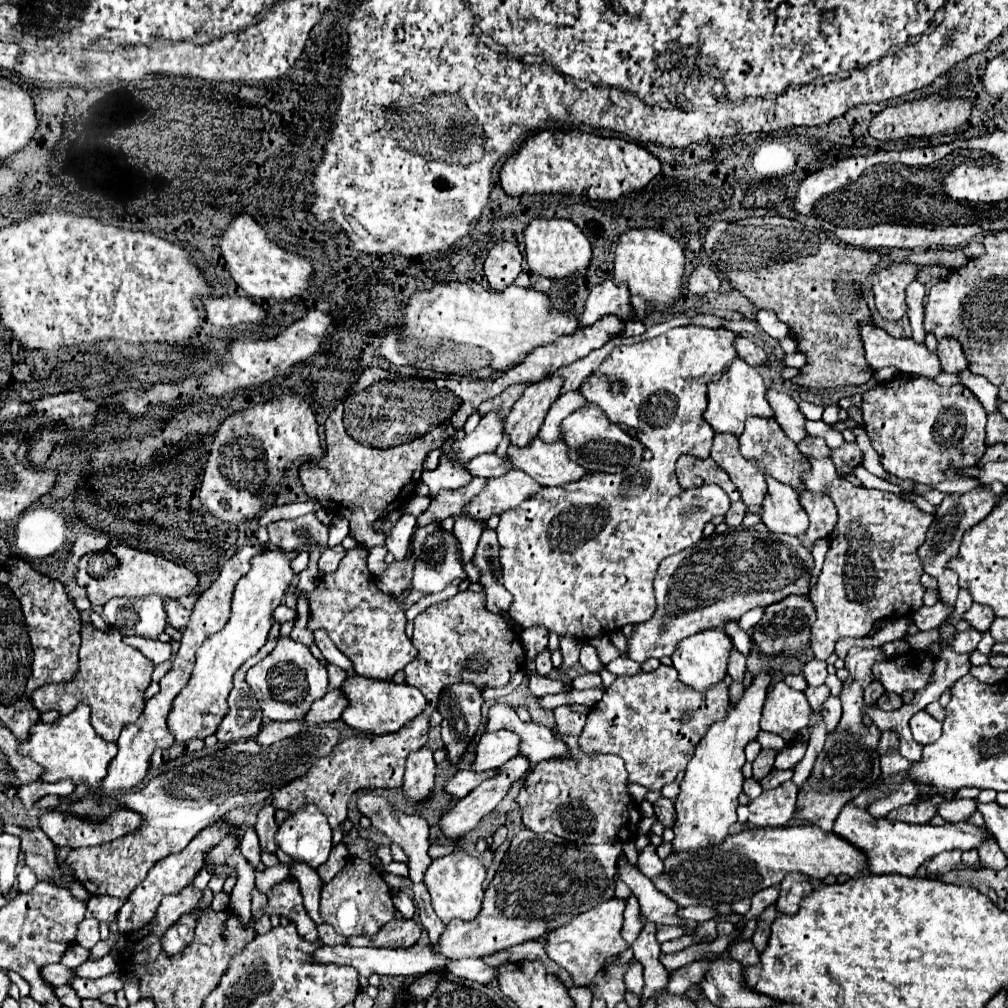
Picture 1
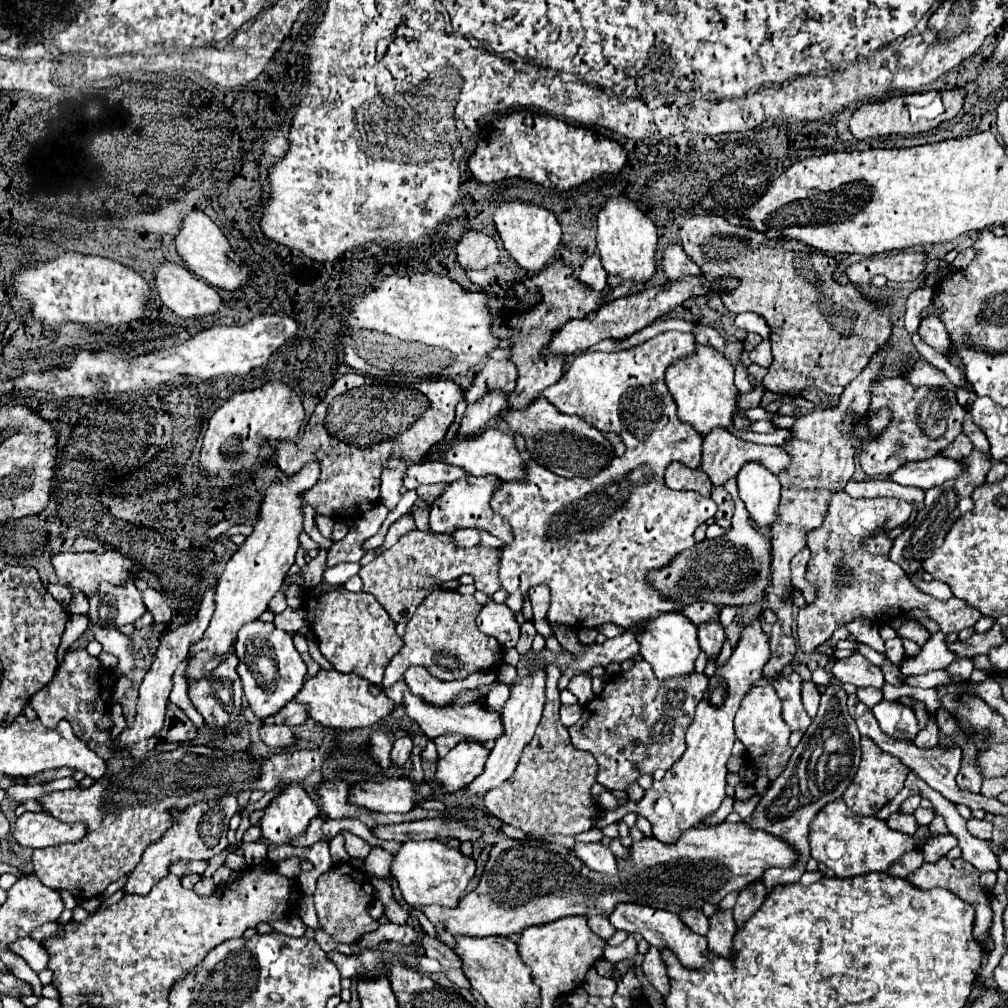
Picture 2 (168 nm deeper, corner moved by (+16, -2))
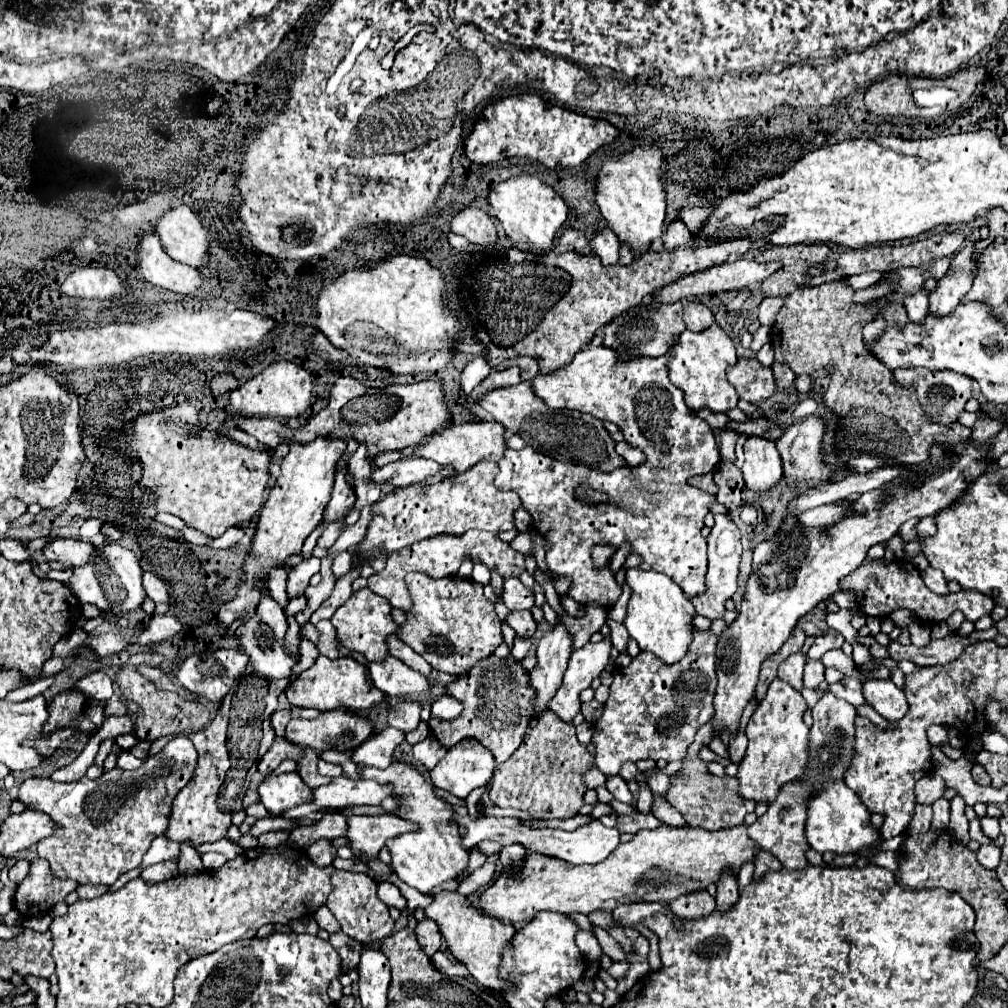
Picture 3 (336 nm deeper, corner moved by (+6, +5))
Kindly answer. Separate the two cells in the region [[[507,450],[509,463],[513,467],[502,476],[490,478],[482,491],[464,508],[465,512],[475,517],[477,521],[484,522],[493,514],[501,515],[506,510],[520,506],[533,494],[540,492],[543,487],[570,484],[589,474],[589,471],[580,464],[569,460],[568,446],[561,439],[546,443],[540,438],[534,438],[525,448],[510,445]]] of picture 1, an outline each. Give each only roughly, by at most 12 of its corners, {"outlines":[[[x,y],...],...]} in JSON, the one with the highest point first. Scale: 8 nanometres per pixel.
{"outlines":[[[561,439],[510,445],[509,463],[543,487],[589,474]],[[512,467],[490,478],[464,510],[484,522],[542,488]]]}

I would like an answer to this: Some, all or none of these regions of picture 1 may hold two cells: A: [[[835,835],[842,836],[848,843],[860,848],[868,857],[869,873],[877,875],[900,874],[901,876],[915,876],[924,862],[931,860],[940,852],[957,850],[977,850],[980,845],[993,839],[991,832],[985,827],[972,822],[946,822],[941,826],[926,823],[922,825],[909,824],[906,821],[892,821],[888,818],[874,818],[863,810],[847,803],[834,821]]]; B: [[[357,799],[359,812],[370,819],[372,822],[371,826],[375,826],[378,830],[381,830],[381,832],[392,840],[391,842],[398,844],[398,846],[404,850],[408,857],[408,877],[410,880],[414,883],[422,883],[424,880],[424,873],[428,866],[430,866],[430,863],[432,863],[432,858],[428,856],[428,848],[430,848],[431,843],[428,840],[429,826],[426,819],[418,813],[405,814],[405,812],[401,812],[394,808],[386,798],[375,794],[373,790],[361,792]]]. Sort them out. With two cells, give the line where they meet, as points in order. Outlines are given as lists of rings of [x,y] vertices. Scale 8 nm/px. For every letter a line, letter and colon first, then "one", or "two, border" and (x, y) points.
A: one
B: one

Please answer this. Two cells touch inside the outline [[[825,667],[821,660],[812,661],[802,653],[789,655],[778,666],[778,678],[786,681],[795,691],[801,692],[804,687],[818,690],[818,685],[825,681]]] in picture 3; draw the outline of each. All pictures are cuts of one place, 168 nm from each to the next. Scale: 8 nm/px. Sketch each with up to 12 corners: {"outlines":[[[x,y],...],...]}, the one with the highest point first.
{"outlines":[[[789,655],[778,666],[778,678],[795,691],[804,690],[807,658]],[[807,658],[803,676],[804,687],[818,690],[825,681],[821,660]]]}

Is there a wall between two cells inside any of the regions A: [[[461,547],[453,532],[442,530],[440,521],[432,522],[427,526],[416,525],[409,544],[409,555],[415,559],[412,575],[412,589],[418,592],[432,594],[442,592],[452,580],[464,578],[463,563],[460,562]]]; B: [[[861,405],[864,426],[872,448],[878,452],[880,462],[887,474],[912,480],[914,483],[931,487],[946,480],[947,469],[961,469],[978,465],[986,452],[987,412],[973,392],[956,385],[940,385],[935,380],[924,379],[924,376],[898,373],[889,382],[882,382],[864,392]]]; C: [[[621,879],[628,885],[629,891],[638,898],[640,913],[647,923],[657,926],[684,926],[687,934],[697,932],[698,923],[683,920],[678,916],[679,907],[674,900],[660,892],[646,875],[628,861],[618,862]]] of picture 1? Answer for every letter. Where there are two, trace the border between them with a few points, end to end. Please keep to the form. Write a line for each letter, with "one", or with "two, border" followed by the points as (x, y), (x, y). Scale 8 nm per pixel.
A: one
B: one
C: one

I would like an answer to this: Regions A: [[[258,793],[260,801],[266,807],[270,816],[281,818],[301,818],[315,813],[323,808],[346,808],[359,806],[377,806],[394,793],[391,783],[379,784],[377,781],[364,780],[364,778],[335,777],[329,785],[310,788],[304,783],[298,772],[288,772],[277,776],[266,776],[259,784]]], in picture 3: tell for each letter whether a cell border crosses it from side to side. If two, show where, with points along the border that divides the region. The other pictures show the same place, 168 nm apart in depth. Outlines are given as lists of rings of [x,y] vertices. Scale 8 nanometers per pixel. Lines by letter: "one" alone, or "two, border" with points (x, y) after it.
A: two, border (313, 788), (313, 799), (310, 802), (305, 802), (285, 810), (280, 815)

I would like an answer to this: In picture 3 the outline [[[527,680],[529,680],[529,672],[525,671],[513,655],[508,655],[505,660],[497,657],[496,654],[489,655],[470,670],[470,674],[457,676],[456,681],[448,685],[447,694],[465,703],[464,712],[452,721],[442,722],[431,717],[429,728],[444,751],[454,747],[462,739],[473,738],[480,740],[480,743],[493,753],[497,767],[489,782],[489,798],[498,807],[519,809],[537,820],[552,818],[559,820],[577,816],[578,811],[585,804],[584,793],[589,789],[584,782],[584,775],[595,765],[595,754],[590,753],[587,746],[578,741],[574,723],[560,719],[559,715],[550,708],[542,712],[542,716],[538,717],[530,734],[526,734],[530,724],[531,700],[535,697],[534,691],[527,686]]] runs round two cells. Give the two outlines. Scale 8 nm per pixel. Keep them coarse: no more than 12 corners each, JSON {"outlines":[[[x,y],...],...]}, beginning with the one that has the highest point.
{"outlines":[[[489,655],[448,685],[465,703],[431,717],[444,751],[480,740],[497,764],[530,724],[529,672]],[[550,708],[490,786],[537,820],[578,815],[595,754]]]}

